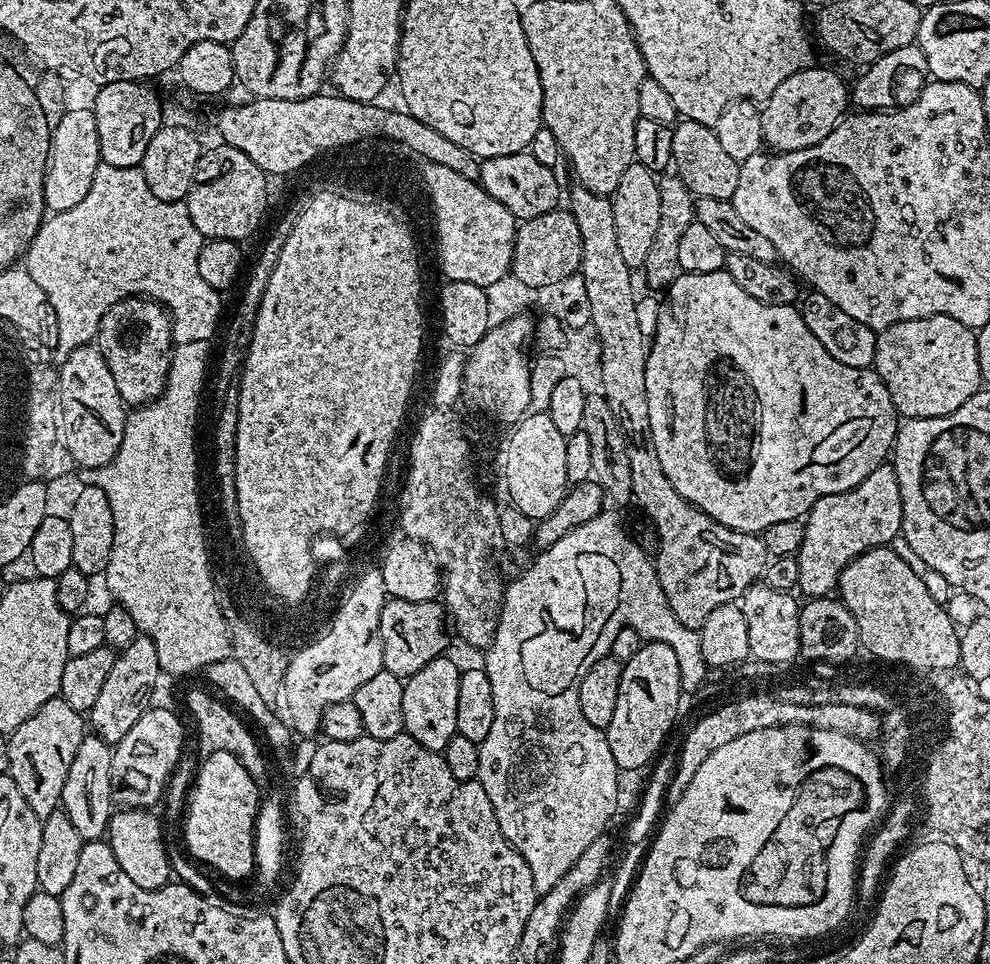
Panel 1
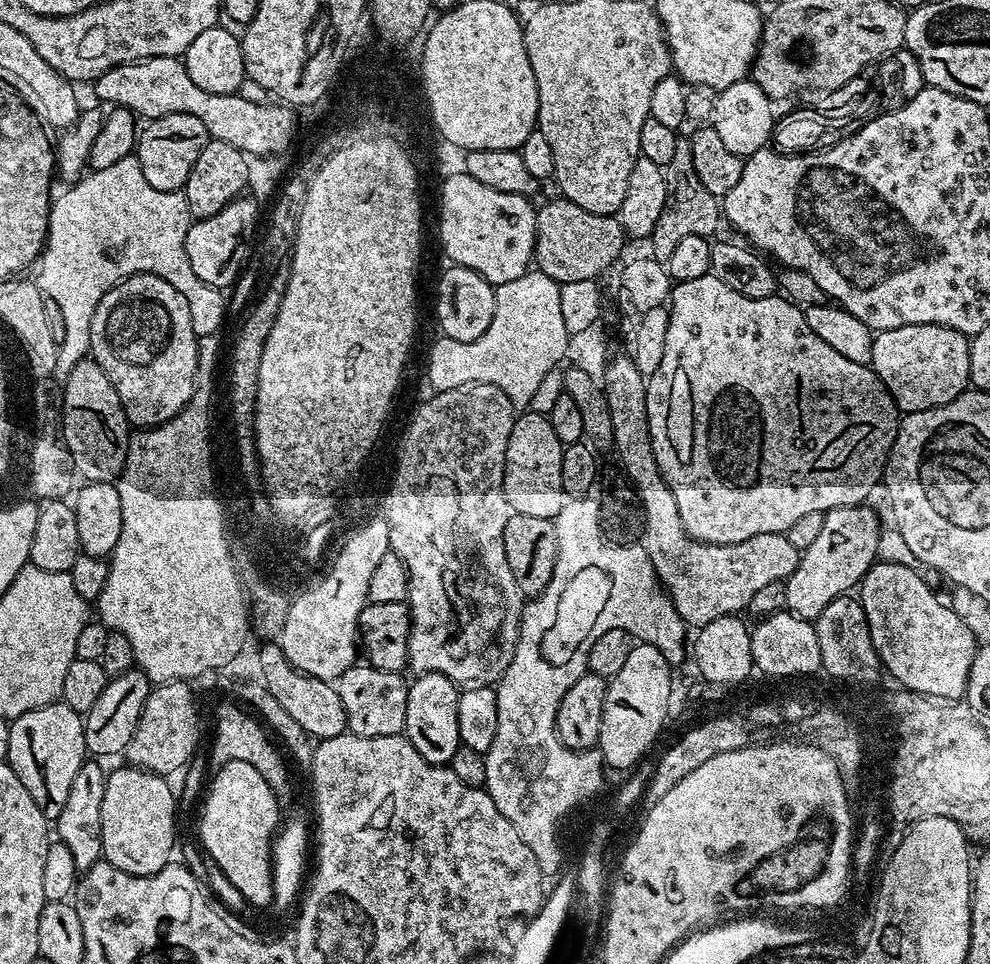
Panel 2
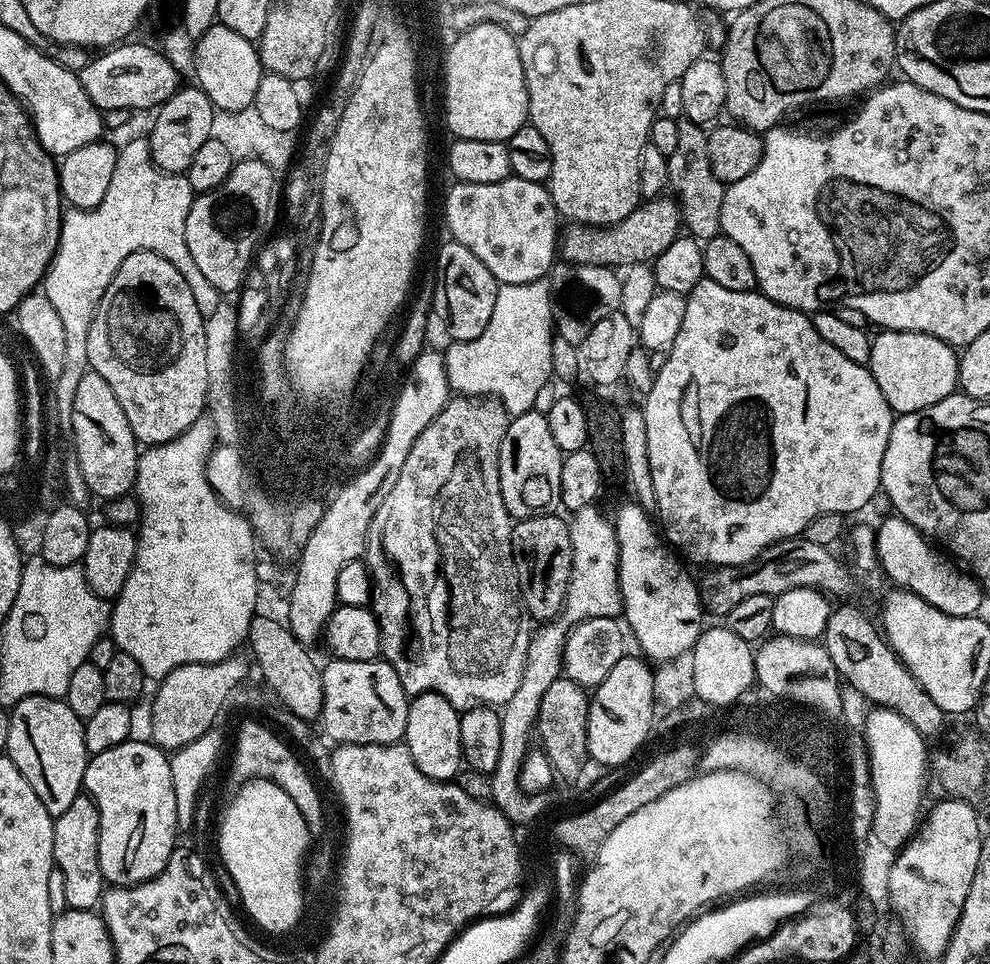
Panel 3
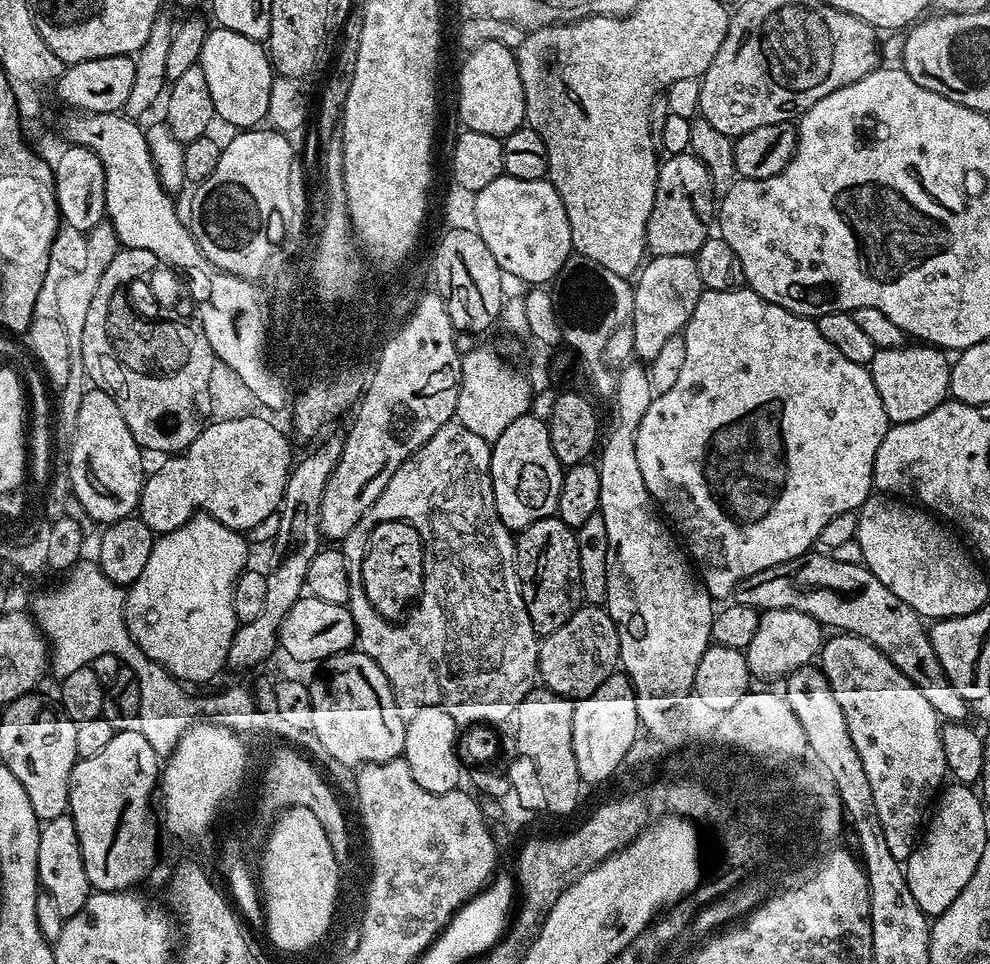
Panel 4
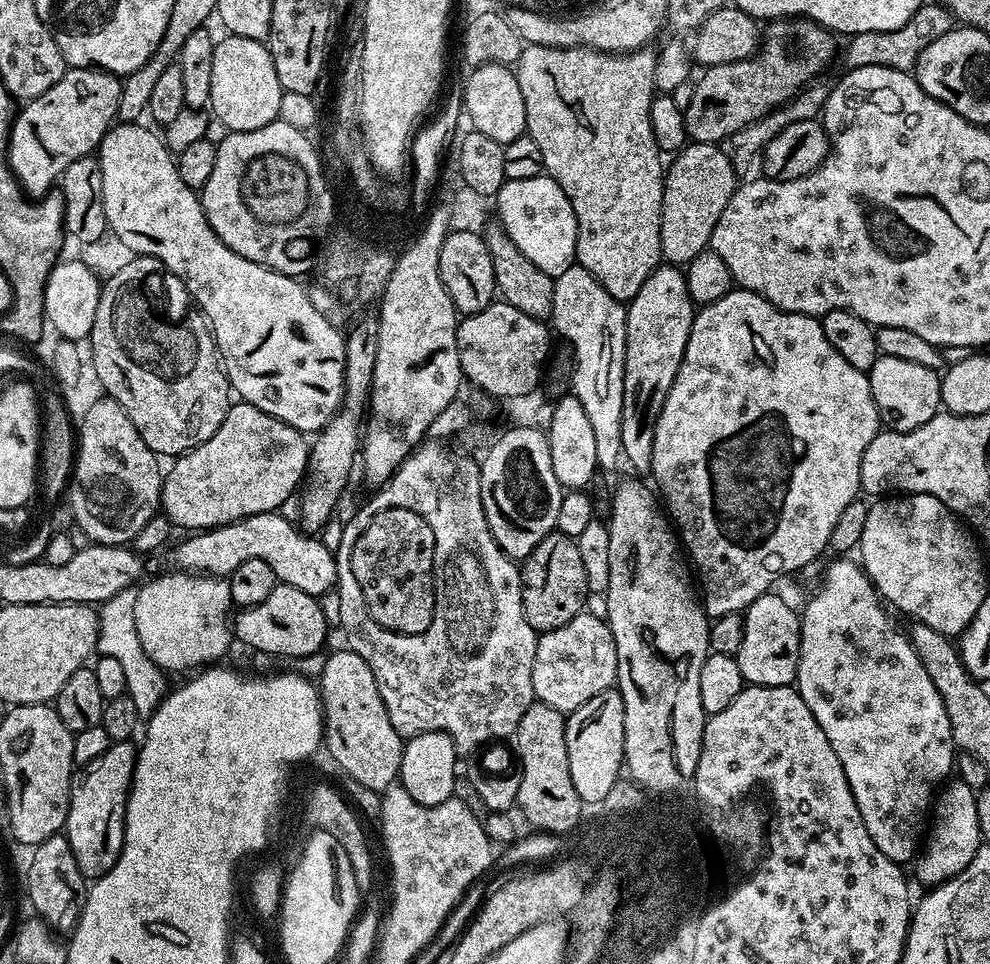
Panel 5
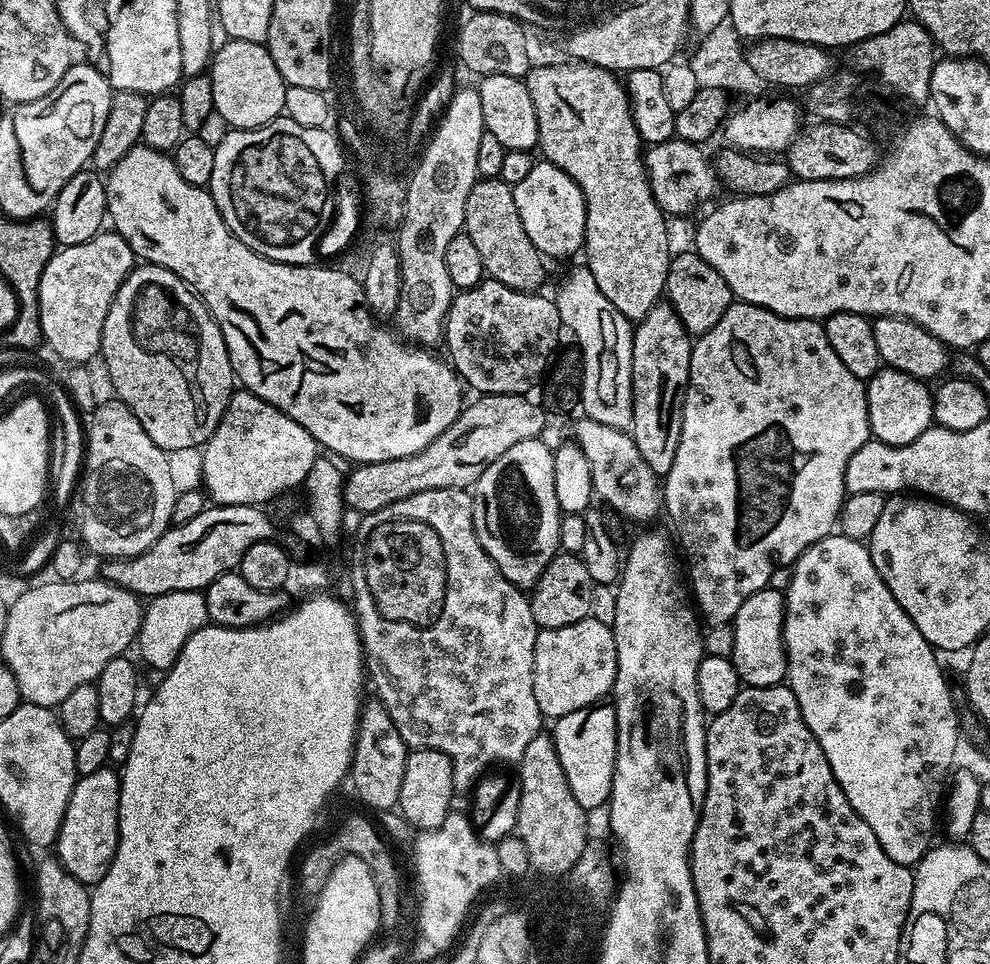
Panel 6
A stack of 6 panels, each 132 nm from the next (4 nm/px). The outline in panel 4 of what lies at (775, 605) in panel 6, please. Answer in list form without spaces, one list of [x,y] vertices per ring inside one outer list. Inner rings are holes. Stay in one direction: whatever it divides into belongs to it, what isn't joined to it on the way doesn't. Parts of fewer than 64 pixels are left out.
[[[794,609],[761,611],[758,631],[746,649],[748,671],[760,680],[786,678],[799,668],[809,667],[819,657],[825,639],[825,629],[810,614]]]

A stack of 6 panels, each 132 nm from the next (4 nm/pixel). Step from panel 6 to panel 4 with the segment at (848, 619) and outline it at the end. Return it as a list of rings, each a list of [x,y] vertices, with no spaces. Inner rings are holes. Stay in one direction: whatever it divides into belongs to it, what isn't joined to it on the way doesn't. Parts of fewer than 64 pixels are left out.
[[[829,635],[820,650],[818,667],[830,682],[830,690],[834,690],[834,699],[846,718],[850,742],[862,758],[890,854],[906,861],[921,839],[926,817],[948,772],[940,737],[941,716],[886,654],[860,636]]]

